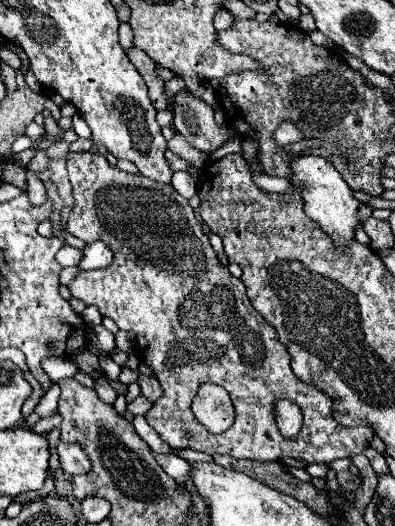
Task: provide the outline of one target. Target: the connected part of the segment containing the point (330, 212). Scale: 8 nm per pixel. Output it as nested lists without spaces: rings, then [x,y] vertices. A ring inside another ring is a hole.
[[[303,154],[291,162],[291,182],[301,188],[305,214],[311,220],[315,220],[323,228],[323,232],[327,232],[335,240],[339,250],[343,250],[345,244],[355,238],[359,208],[359,200],[351,196],[353,190],[347,186],[343,176],[335,170],[335,166],[329,160],[313,154]]]

